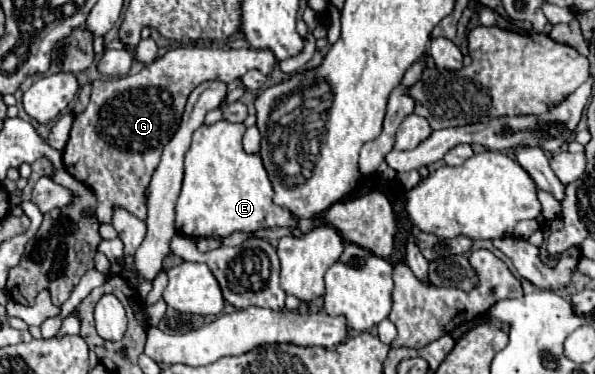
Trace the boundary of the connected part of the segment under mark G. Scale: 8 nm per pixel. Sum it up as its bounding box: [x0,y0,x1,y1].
[62,47,276,223]

